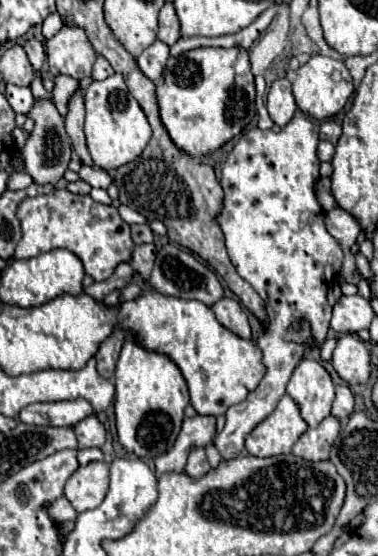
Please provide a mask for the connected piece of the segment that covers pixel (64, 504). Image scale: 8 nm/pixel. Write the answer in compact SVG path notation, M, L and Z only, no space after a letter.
M60 497L56 501L52 501L48 505L48 515L56 521L56 523L62 523L62 521L74 521L76 519L76 511L74 507L70 505L70 501L66 497Z

